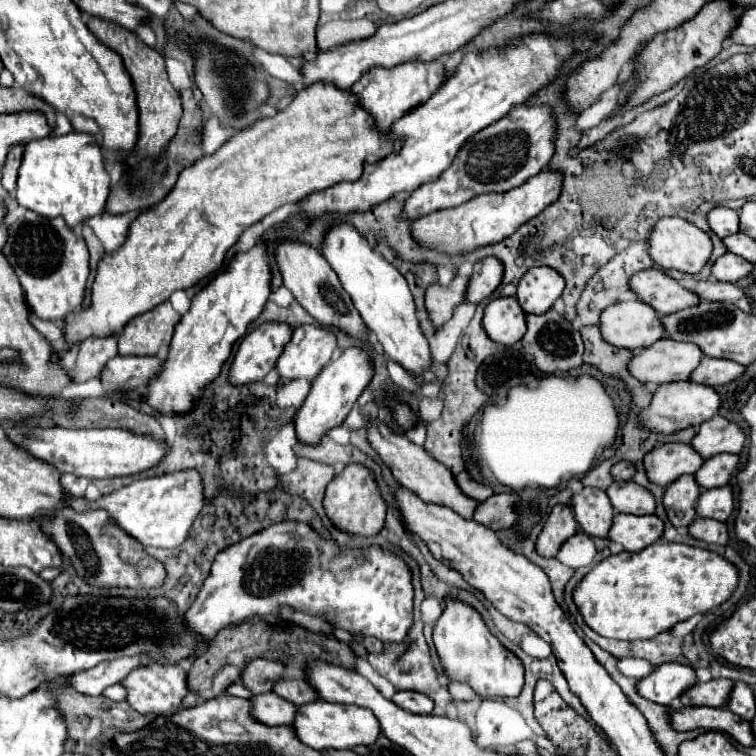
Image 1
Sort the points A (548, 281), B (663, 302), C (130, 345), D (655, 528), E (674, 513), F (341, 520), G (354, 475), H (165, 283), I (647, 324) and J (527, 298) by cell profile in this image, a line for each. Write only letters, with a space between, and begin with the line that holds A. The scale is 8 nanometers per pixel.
A J
B
C
D
E
F G
H
I

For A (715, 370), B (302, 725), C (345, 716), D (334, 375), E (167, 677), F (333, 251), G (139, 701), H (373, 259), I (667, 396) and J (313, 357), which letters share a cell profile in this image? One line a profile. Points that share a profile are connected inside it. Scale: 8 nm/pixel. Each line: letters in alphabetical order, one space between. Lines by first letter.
A
B C
D
E G
F H
I
J

